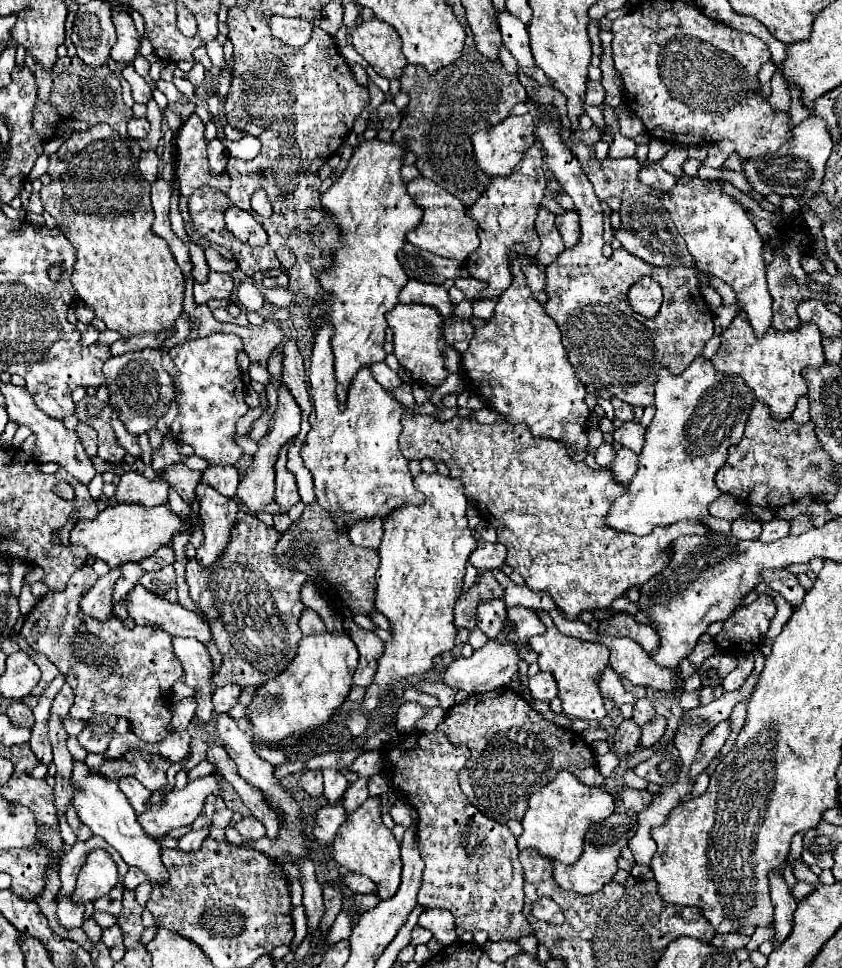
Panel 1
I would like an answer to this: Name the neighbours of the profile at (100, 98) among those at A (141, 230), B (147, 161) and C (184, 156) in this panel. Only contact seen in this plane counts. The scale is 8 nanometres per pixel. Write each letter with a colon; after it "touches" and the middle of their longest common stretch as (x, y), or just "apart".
A: touches (105, 123)
B: apart
C: apart

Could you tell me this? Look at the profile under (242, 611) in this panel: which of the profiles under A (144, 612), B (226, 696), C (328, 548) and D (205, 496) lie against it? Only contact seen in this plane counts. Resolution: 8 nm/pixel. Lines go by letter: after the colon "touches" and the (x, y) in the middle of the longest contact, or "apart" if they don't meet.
A: touches (209, 628)
B: touches (229, 683)
C: touches (285, 565)
D: touches (225, 548)

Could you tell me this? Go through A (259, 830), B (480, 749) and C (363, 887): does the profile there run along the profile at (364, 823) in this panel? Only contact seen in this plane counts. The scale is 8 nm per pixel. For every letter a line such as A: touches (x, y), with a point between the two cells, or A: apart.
A: apart
B: apart
C: touches (364, 876)

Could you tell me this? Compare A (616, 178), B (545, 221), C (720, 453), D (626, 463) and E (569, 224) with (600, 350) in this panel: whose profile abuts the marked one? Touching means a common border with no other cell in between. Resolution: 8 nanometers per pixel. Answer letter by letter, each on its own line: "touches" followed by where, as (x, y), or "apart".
A: touches (582, 170)
B: touches (555, 258)
C: touches (655, 382)
D: apart
E: touches (580, 229)

